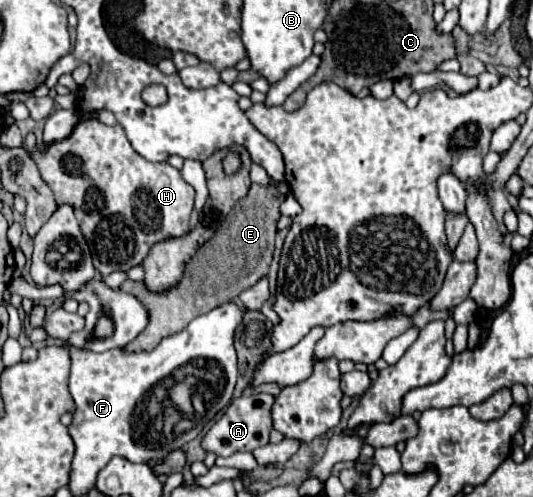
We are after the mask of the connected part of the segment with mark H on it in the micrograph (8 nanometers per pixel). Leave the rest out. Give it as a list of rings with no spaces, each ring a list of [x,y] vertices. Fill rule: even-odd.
[[[89,118],[89,120],[81,120],[73,128],[71,136],[67,136],[65,140],[49,144],[47,150],[45,146],[43,148],[37,146],[33,134],[25,136],[23,148],[37,162],[43,180],[49,184],[49,188],[55,194],[55,200],[59,204],[67,202],[73,206],[81,232],[93,254],[93,266],[95,270],[99,270],[101,276],[107,276],[115,270],[129,270],[131,266],[141,264],[145,254],[149,252],[149,246],[153,246],[161,238],[181,236],[189,230],[195,190],[181,178],[179,170],[175,170],[171,164],[149,162],[143,156],[139,156],[131,148],[119,124],[105,126],[97,118]]]

